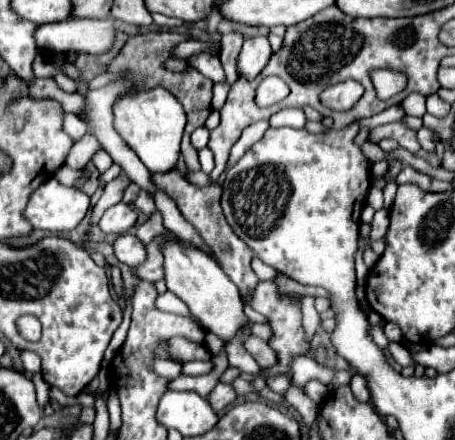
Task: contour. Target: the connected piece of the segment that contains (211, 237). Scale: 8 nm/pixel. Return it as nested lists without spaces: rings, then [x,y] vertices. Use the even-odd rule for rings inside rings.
[[[177,169],[169,171],[169,173],[157,173],[153,175],[153,183],[165,191],[179,207],[181,215],[193,223],[193,227],[197,227],[201,239],[205,239],[205,245],[211,249],[211,257],[217,261],[217,265],[225,271],[225,275],[229,275],[229,279],[239,287],[241,295],[245,299],[249,299],[249,295],[253,295],[259,279],[257,275],[253,273],[251,269],[251,255],[253,251],[233,233],[233,229],[227,225],[225,221],[225,215],[221,211],[221,205],[219,205],[219,199],[221,199],[221,187],[219,185],[211,185],[211,187],[205,187],[205,189],[199,189],[191,183],[187,183],[181,173]]]

